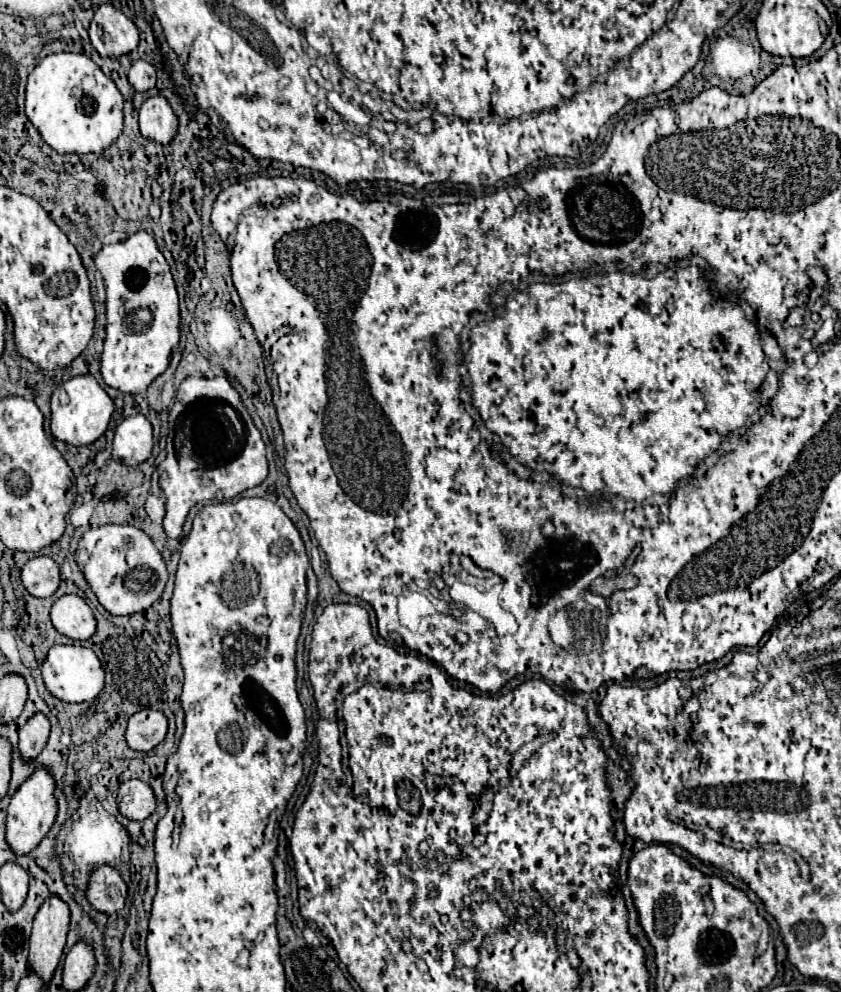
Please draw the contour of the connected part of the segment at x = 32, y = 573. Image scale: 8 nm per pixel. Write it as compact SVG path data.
M34 557L22 567L22 585L34 597L50 597L60 585L60 569L52 557Z

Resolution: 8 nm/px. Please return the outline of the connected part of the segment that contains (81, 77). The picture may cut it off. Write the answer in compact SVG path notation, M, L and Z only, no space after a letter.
M52 53L28 75L26 115L58 153L100 153L122 133L122 93L90 57Z

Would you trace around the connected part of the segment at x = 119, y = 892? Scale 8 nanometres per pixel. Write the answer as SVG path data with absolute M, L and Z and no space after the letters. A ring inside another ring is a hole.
M104 865L94 869L86 897L98 911L110 915L124 909L124 901L128 897L128 885L118 869Z

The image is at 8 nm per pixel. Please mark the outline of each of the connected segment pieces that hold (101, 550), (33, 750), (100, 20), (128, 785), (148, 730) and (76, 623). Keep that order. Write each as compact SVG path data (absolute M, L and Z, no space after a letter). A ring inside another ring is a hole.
M102 525L102 527L86 531L76 549L76 563L82 565L86 581L90 583L92 591L96 593L104 609L112 615L134 615L138 611L146 611L148 607L152 607L152 603L160 599L168 581L166 563L160 551L156 549L154 541L142 529L136 529L134 525Z
M36 713L32 715L32 719L28 719L28 723L20 729L20 741L18 741L18 749L22 753L22 759L34 759L46 745L48 741L48 733L50 733L50 721L44 713Z
M110 3L98 7L90 23L90 41L102 57L128 55L138 47L138 39L138 27L120 9Z
M130 779L118 789L120 813L132 821L142 821L150 817L156 809L156 797L148 783L140 779Z
M142 709L128 719L126 743L134 751L152 751L164 741L168 733L168 719L162 711Z
M64 595L64 597L60 597L52 605L50 619L52 619L54 627L62 635L66 635L70 639L86 641L96 631L94 613L88 607L88 603L82 597L78 597L78 595Z

